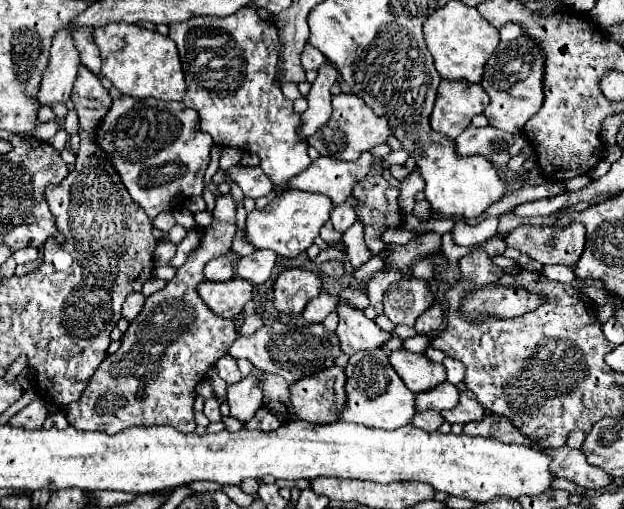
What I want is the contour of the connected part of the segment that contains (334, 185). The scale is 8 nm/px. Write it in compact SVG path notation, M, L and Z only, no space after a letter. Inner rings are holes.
M366 151L356 161L338 161L332 157L318 157L310 163L306 171L300 171L296 177L288 179L288 189L302 189L310 193L330 195L334 203L344 201L354 185L368 173L372 165L372 155Z

